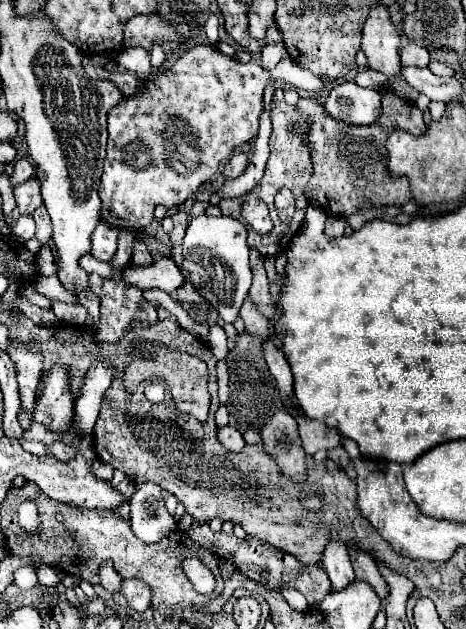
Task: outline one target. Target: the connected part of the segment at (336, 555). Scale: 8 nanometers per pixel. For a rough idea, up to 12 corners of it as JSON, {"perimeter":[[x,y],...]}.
{"perimeter":[[328,539],[322,551],[334,589],[354,579],[348,549],[342,541]]}

